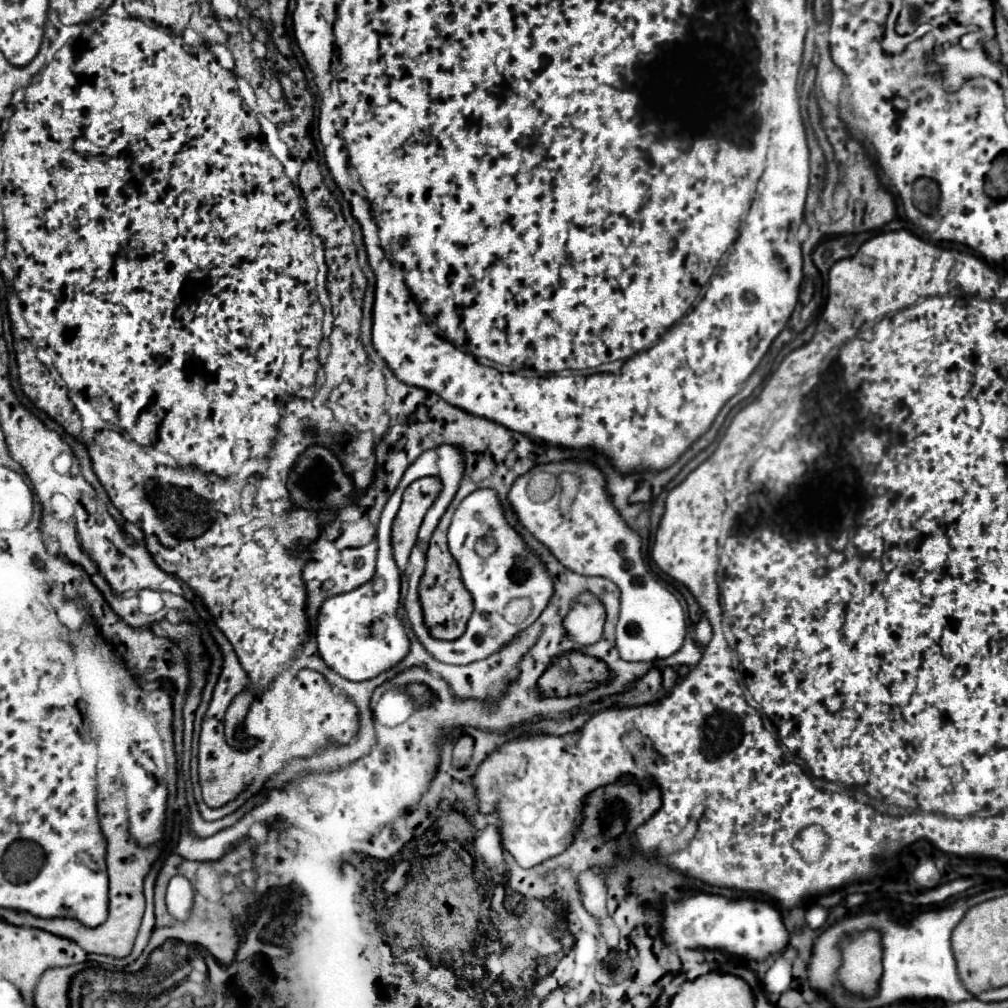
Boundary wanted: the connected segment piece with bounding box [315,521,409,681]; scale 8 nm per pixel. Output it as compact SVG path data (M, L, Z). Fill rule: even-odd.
M393 521L377 525L379 553L373 579L353 591L327 597L317 613L315 641L319 655L329 669L349 681L373 679L379 673L397 665L409 653L409 639L403 631L401 621L395 617L399 605L399 571L391 551L391 525ZM375 619L385 619L385 633L381 637L369 635L369 627Z

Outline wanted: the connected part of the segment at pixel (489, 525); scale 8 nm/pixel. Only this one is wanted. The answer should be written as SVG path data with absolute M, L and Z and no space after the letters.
M477 489L461 501L451 521L447 541L453 559L461 571L461 579L474 601L473 615L467 623L465 633L455 641L433 639L423 623L423 611L417 595L419 575L409 569L409 591L405 597L405 613L411 621L413 633L421 645L441 663L467 665L497 653L509 639L513 639L521 629L529 627L549 603L554 585L543 563L527 549L523 539L505 527L505 515L493 489Z

